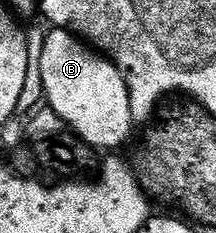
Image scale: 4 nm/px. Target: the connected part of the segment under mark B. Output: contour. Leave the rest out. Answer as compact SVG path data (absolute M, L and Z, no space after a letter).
M47 31L37 79L43 85L46 106L55 110L66 126L91 147L119 149L115 147L121 146L130 137L133 120L127 82L110 59L96 53L71 32Z

